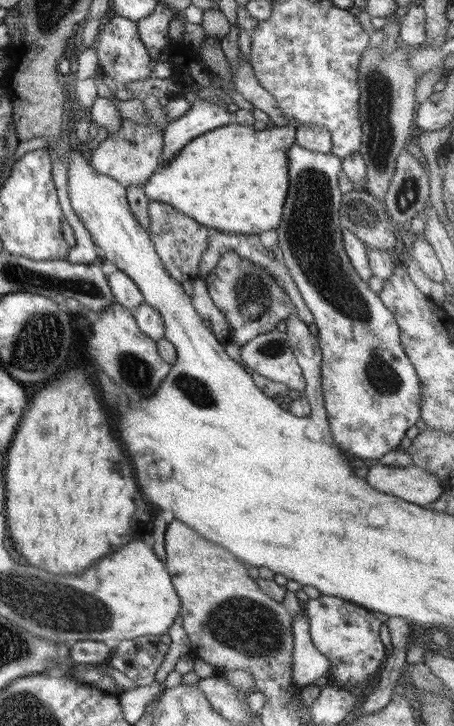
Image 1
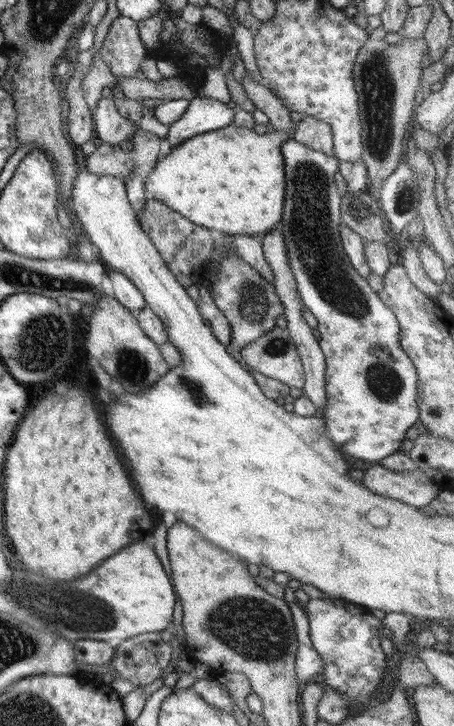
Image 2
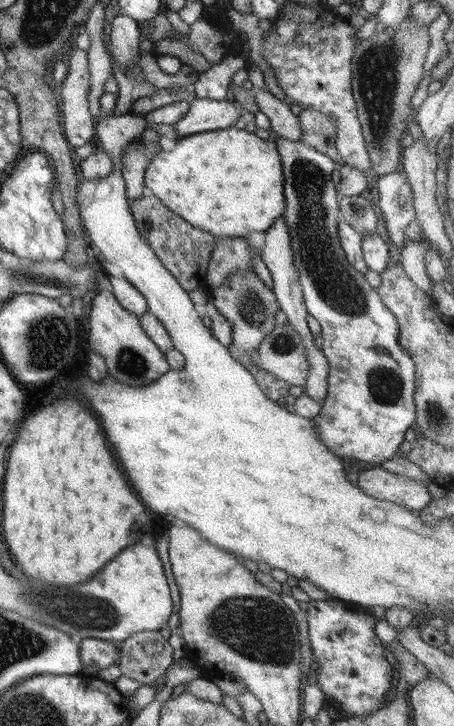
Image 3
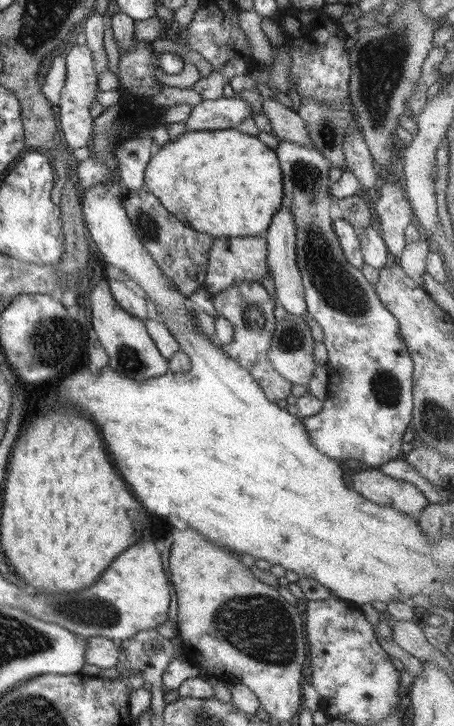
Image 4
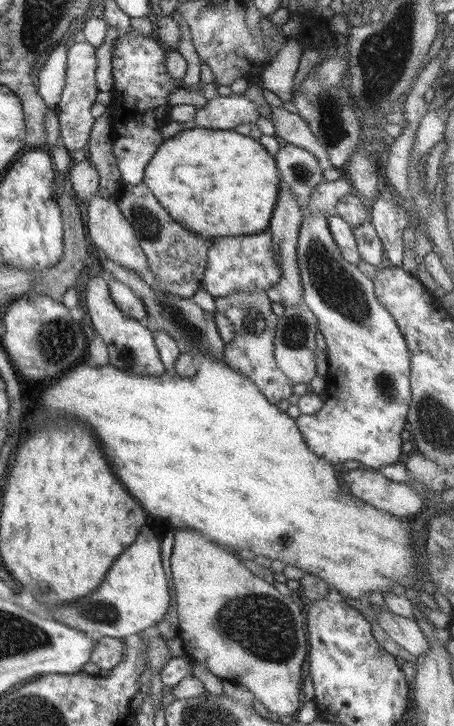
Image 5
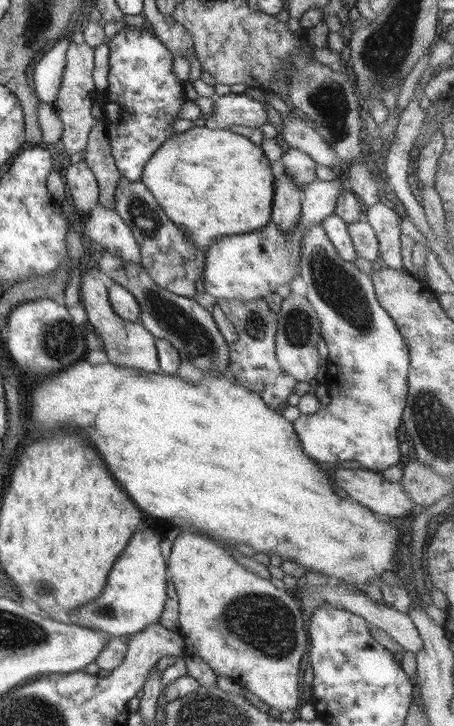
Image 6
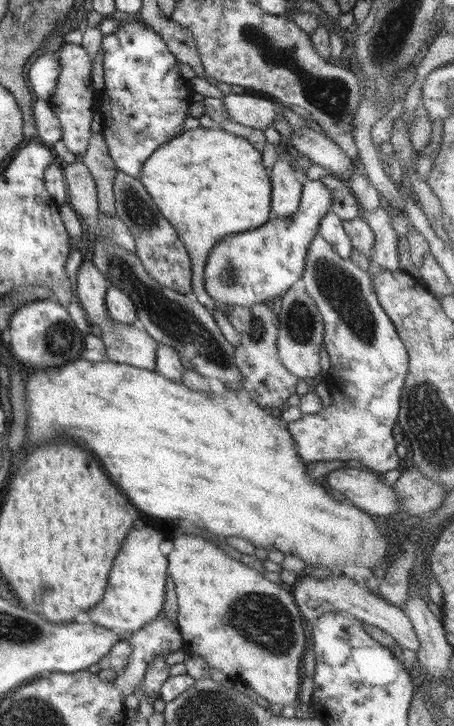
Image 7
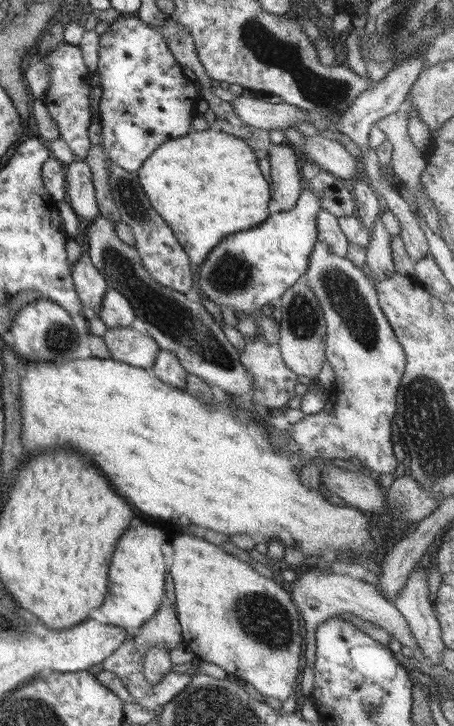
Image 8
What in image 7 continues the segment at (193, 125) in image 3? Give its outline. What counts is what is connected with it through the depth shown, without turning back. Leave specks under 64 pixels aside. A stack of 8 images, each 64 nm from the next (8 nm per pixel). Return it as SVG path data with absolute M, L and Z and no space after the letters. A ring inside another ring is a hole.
M231 93L221 98L224 111L233 122L265 130L272 127L278 116L283 116L279 108L271 99L263 99L248 94Z

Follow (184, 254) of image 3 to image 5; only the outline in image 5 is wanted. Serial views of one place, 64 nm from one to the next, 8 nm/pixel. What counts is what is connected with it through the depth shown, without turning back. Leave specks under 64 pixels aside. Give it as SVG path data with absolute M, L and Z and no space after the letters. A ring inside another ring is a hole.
M122 184L116 194L116 204L130 225L150 265L150 271L156 275L156 286L175 296L192 300L206 272L206 260L213 241L190 232L168 214L158 199L144 185Z

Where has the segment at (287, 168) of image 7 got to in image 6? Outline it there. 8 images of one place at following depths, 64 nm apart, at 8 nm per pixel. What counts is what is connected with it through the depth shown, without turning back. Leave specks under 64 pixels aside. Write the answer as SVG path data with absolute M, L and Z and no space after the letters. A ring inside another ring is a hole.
M288 176L275 177L274 202L272 202L271 222L282 232L292 232L300 222L303 192Z

